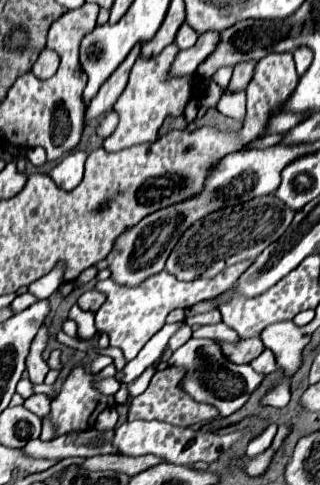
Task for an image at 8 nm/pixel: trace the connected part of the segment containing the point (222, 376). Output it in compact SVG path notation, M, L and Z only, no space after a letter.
M189 339L185 345L181 345L177 351L173 351L169 363L171 365L183 365L187 369L183 389L195 401L205 401L205 403L215 405L223 417L239 411L249 401L251 393L263 381L263 375L255 373L251 365L235 365L229 359L225 359L221 355L217 341L213 341L213 339Z

